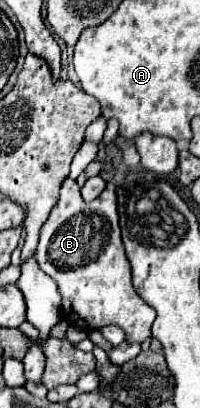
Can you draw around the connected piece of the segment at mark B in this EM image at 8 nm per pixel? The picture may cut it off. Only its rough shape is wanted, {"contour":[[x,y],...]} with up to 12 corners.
{"contour":[[77,181],[41,227],[35,259],[63,319],[151,337],[131,285],[113,183],[85,203]]}

